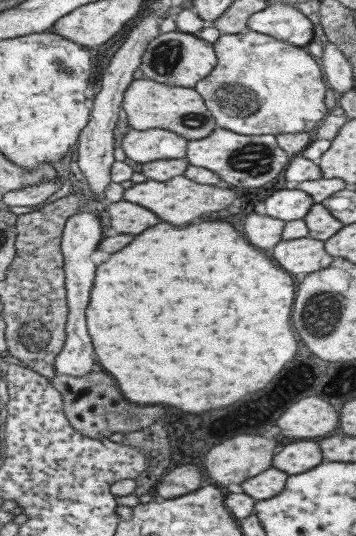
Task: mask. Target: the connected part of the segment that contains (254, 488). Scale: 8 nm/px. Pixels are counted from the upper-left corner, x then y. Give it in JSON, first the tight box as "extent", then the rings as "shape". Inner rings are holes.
{"extent":[239,467,286,500],"shape":[[[270,467],[258,475],[253,475],[239,483],[242,493],[253,500],[270,499],[280,493],[286,481],[286,473]]]}

